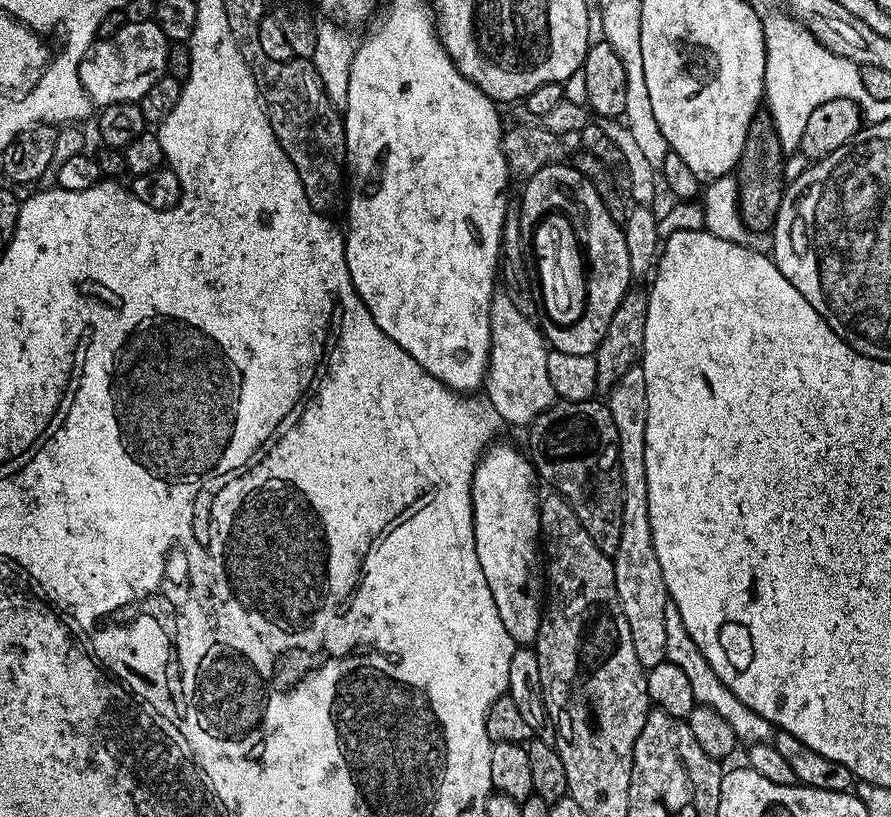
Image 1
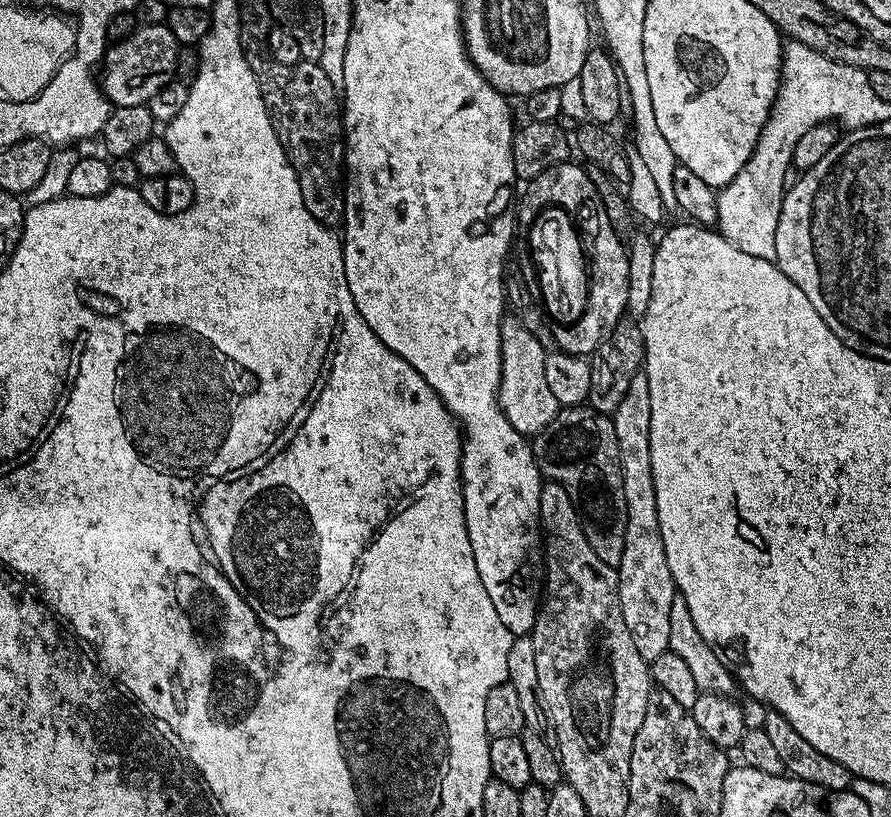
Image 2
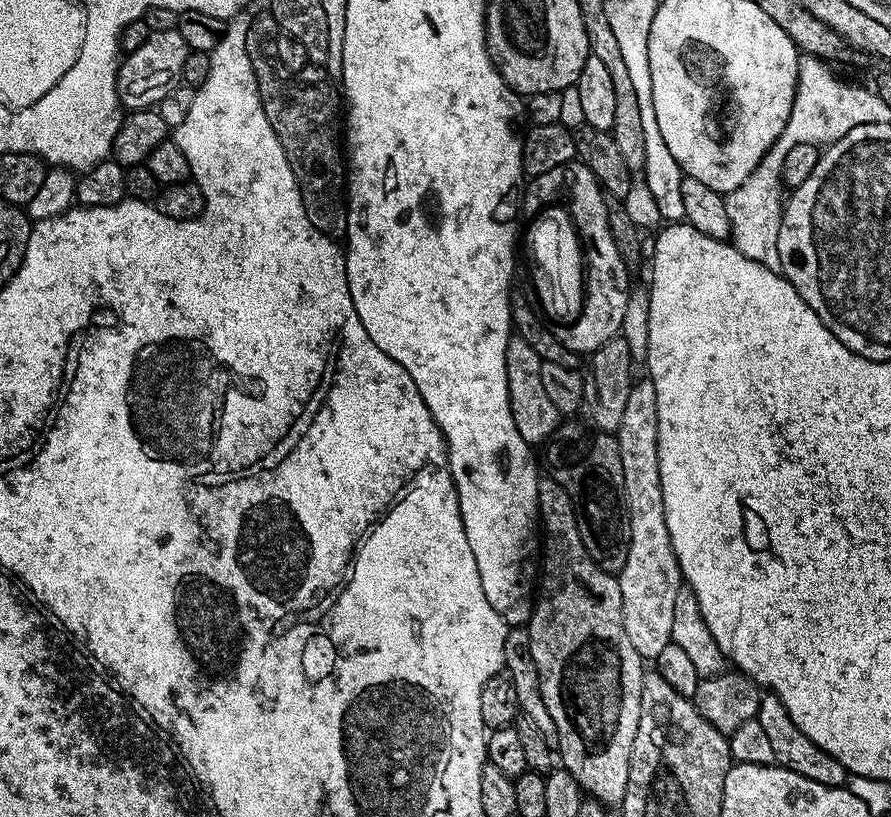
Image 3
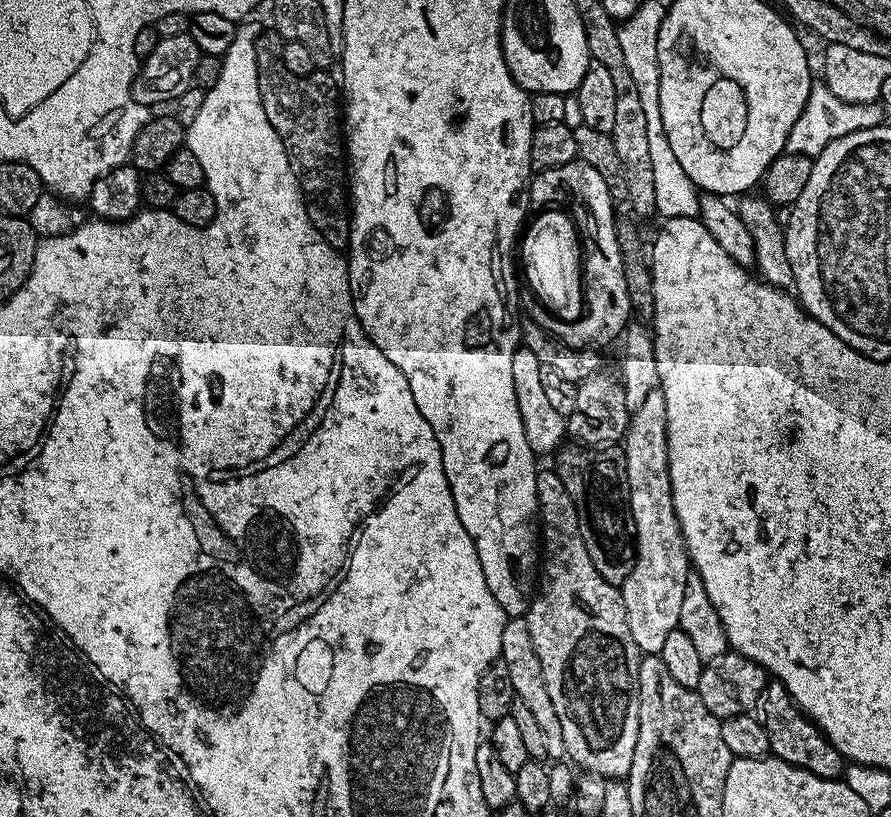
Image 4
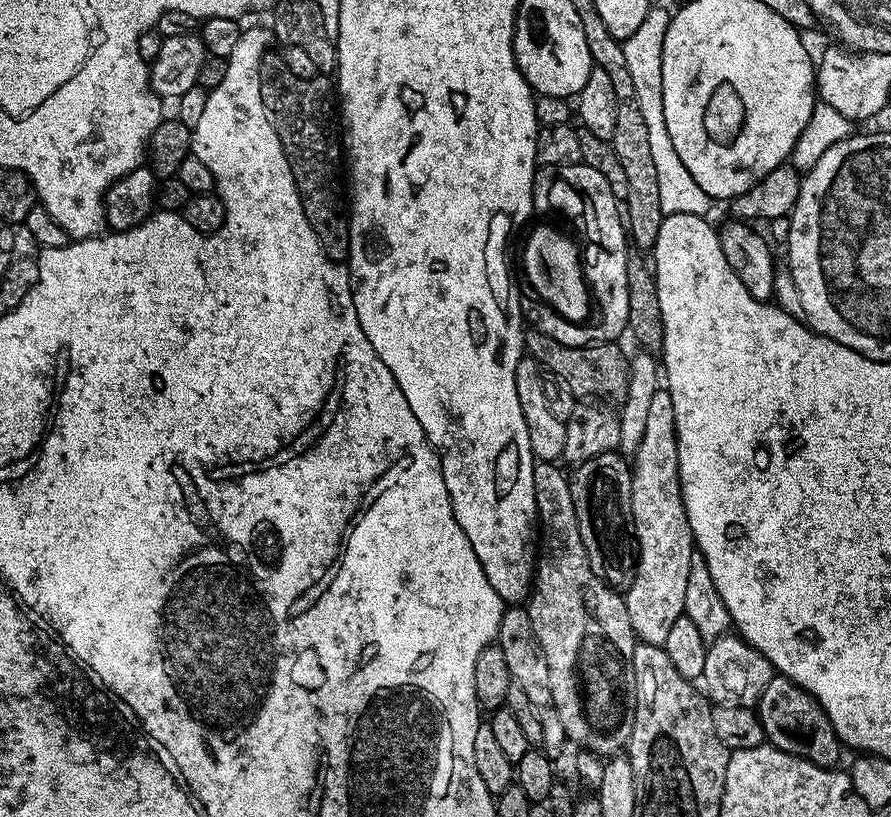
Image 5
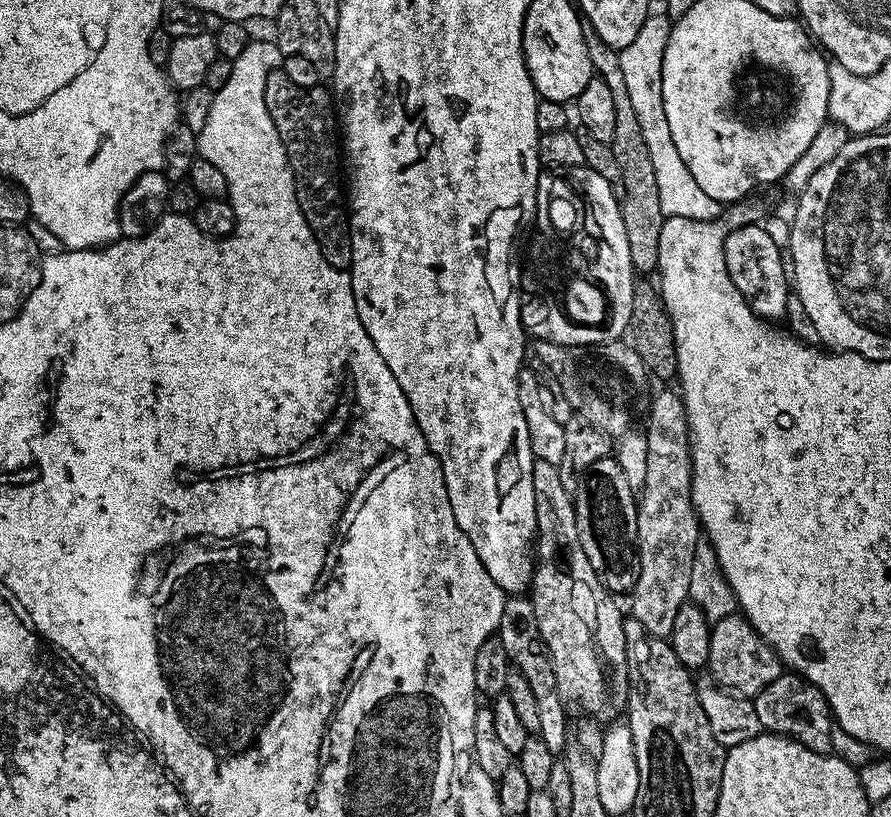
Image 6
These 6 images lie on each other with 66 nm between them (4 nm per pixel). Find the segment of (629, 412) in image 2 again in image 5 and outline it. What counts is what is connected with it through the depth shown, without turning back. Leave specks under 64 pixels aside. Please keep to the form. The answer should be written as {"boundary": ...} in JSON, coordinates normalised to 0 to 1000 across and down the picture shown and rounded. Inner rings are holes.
{"boundary":[[[737,474],[734,488],[730,492],[730,503],[725,507],[725,526],[721,531],[721,541],[716,541],[716,551],[707,572],[709,575],[707,624],[712,629],[716,679],[712,712],[703,721],[700,739],[705,744],[707,761],[715,780],[722,787],[743,791],[756,761],[761,761],[761,756],[768,753],[770,706],[774,704],[774,683],[779,678],[777,650],[770,634],[765,614],[765,595],[761,585],[761,536],[756,517],[756,487],[752,487],[749,474]]]}

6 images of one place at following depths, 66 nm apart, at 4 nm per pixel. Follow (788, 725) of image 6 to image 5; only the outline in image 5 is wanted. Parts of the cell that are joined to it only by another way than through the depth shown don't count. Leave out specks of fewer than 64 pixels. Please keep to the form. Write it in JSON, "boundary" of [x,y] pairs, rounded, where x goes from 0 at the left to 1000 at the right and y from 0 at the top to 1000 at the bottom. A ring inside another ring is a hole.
{"boundary":[[[868,826],[864,840],[860,840],[853,851],[851,875],[859,907],[873,918],[891,923],[905,933],[914,933],[914,938],[938,940],[942,936],[945,912],[936,889],[932,889],[932,879],[927,879],[919,859],[887,830]]]}

